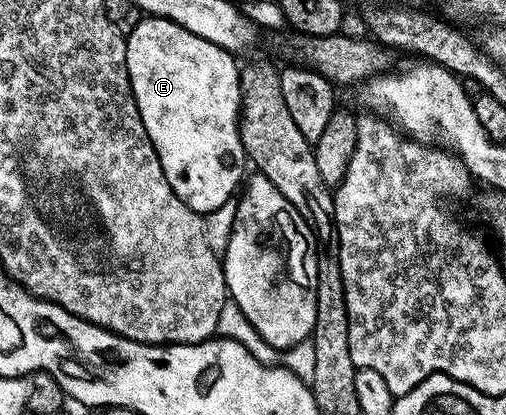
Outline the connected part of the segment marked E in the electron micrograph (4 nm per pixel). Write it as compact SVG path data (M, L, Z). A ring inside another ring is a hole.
M161 16L142 18L139 26L135 26L135 30L131 30L127 37L125 49L127 74L139 118L143 118L147 138L151 138L171 190L175 190L177 197L191 210L202 214L219 210L223 202L234 199L247 169L239 127L241 73L239 64L233 61L236 60L234 53L191 34L191 30L183 30L183 26L164 20Z

